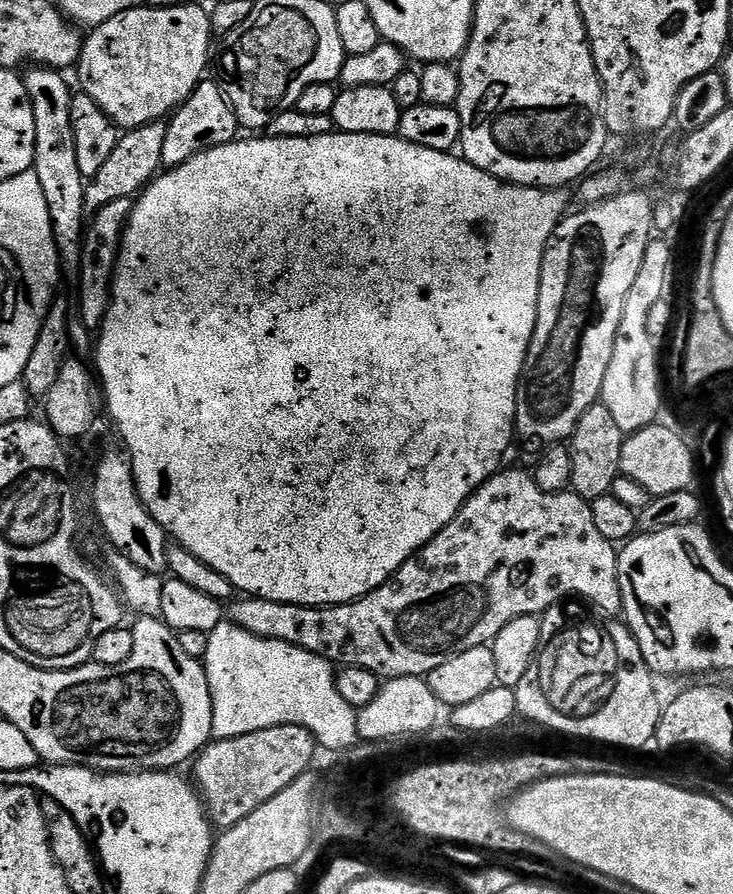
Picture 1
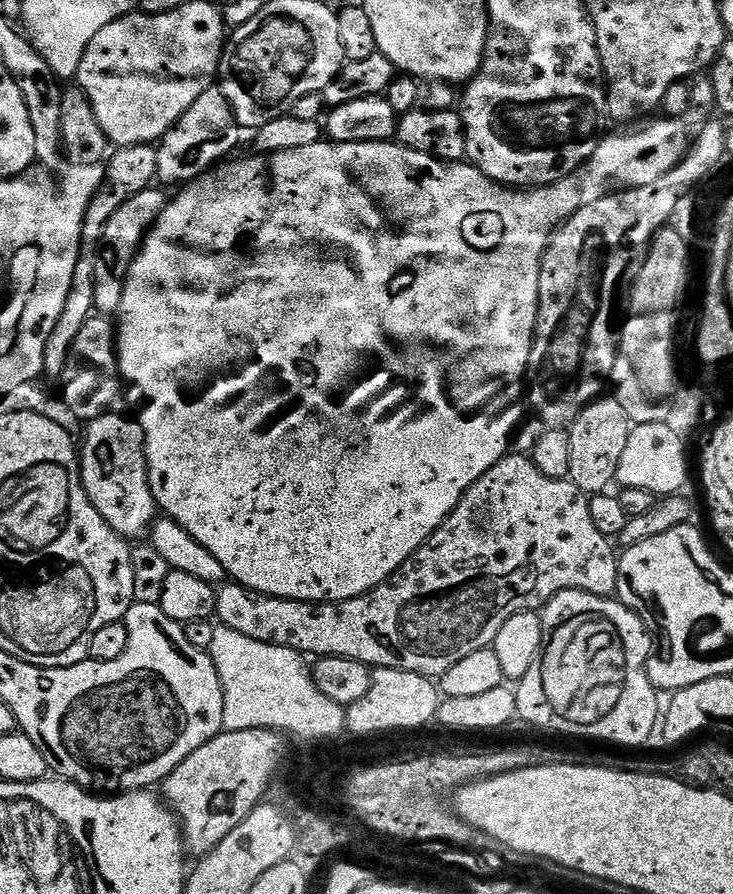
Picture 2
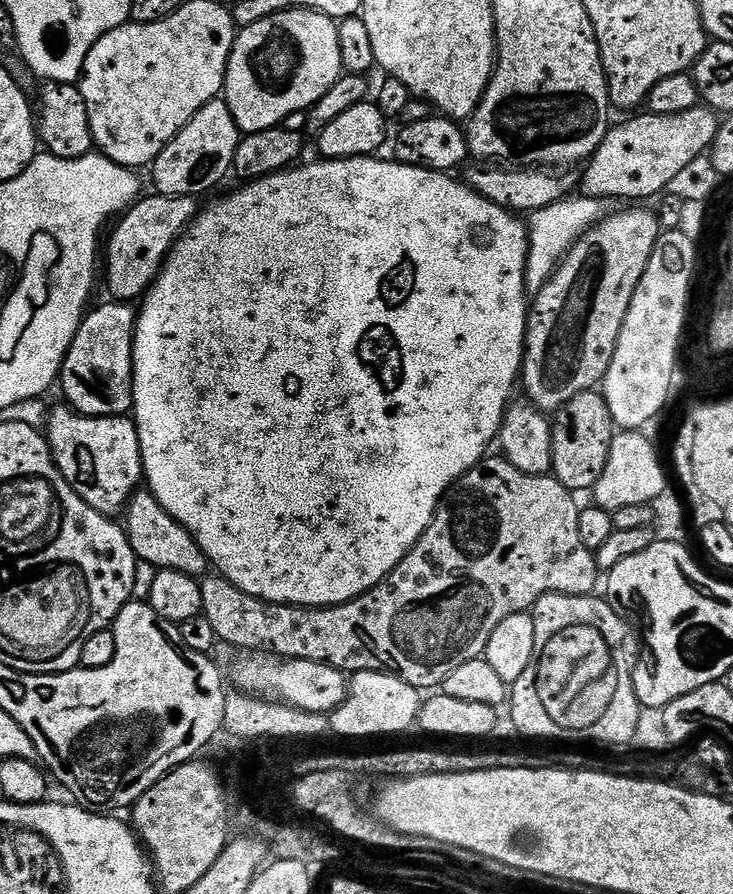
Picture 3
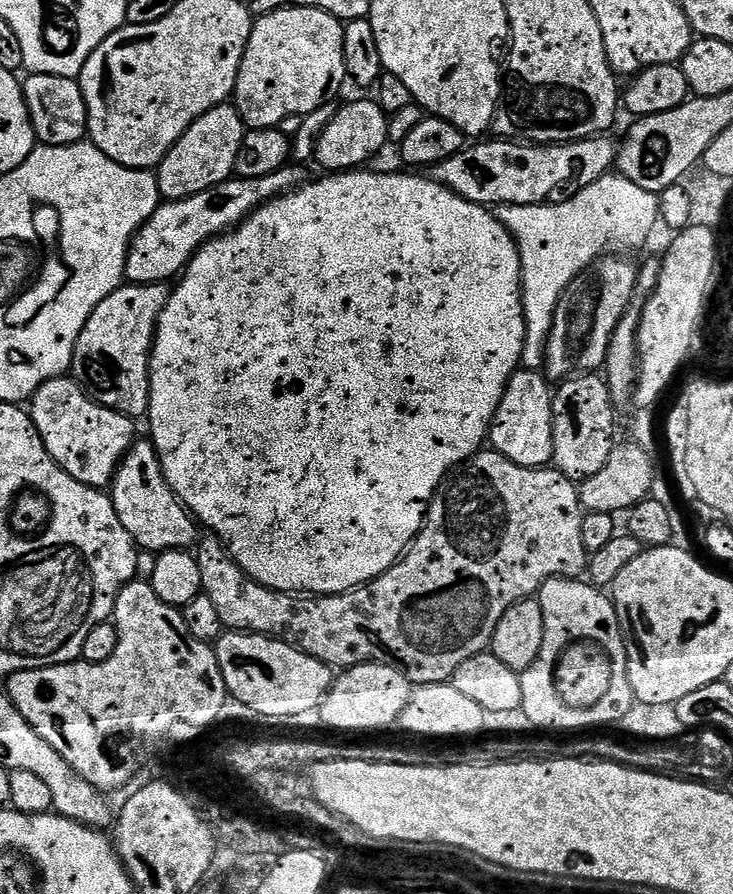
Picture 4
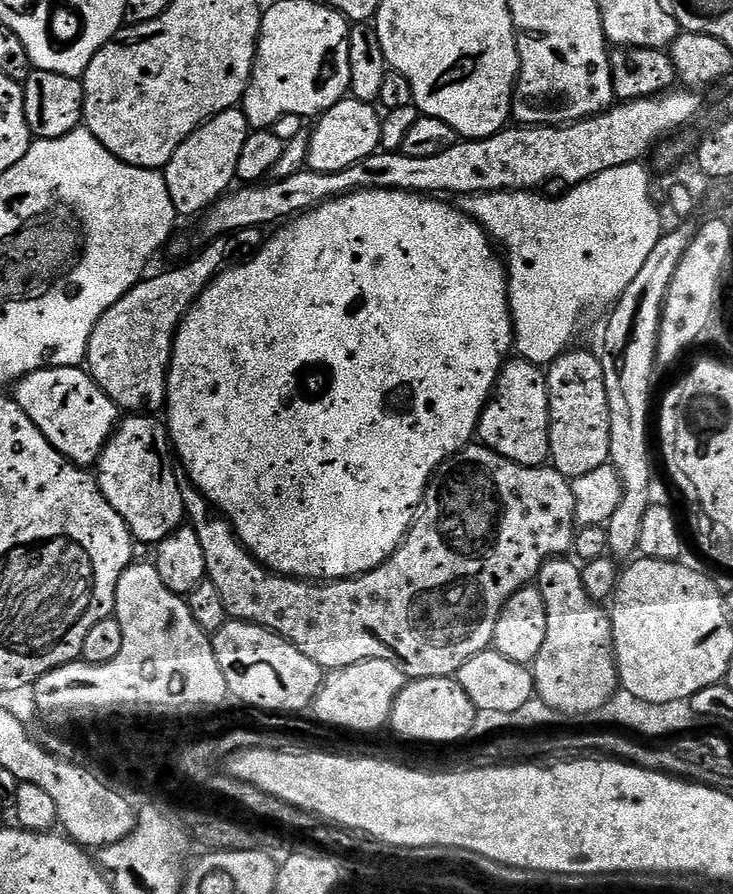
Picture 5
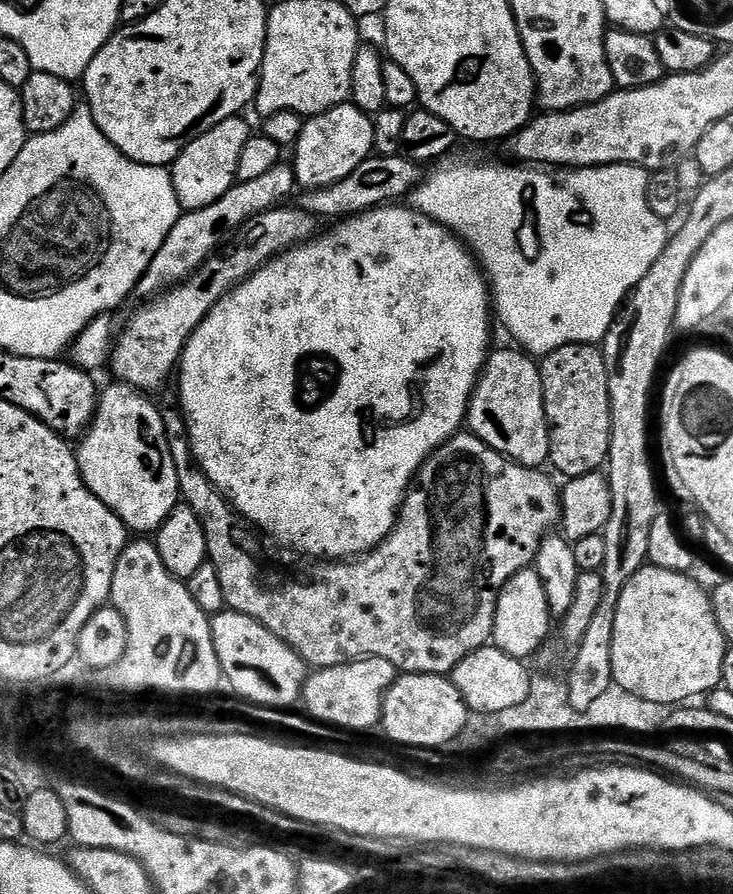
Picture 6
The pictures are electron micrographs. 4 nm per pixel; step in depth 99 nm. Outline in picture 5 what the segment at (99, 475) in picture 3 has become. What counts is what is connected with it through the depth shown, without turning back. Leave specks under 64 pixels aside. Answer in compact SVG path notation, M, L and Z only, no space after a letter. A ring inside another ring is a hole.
M83 367L39 368L15 381L12 390L11 399L28 415L30 422L42 430L46 442L71 464L82 468L91 469L95 465L122 419L122 409Z

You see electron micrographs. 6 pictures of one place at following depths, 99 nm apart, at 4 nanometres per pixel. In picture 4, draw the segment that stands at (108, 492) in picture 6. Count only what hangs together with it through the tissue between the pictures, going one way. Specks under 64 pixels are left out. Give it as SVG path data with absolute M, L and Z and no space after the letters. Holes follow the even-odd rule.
M137 439L133 443L132 449L124 455L124 461L118 466L116 476L112 479L110 495L118 518L122 522L122 526L126 526L126 530L136 544L137 549L144 551L145 548L146 551L152 552L151 554L159 554L161 552L188 550L197 543L197 521L193 519L188 509L181 504L178 497L174 494L174 490L166 482L164 471L160 465L160 459L151 439Z

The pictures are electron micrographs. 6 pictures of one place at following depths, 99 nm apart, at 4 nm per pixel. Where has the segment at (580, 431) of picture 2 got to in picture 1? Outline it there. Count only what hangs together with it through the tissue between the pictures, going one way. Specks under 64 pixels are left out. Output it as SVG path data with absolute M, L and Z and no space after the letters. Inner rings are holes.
M602 402L592 404L590 410L586 410L586 414L582 414L582 418L570 438L571 491L589 502L609 495L614 486L614 478L618 478L622 474L620 459L625 439L626 434L620 423L614 418L614 414L610 414L610 410L606 410L606 406Z

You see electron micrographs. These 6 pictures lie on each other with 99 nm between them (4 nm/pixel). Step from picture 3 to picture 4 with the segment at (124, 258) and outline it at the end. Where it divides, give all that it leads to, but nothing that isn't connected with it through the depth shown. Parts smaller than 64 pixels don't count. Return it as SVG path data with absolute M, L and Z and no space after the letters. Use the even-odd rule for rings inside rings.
M289 162L283 168L274 170L274 174L266 174L262 178L233 175L218 186L210 186L210 190L202 190L190 198L164 200L132 239L124 271L127 283L168 284L175 281L207 240L236 228L251 212L257 212L269 200L276 200L309 183L310 175L304 168L307 167L303 163Z

